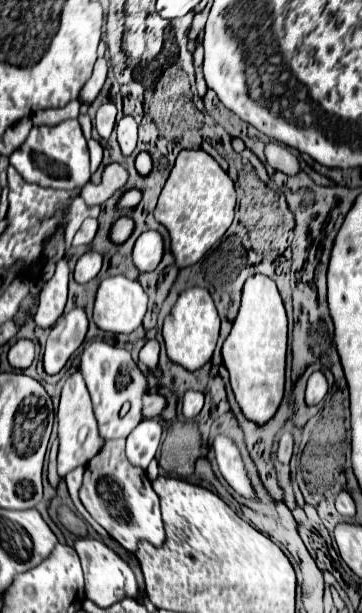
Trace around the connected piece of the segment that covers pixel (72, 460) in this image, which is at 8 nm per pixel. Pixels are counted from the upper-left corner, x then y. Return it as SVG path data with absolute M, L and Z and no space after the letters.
M75 372L73 376L67 378L63 392L61 392L61 402L59 402L59 410L57 410L57 438L59 438L59 452L57 452L57 470L59 476L65 476L67 472L71 472L77 466L85 466L91 456L95 456L95 452L99 452L99 446L103 446L103 438L97 432L97 420L93 408L91 408L91 400L89 400L89 392L83 384L83 376L79 372Z

